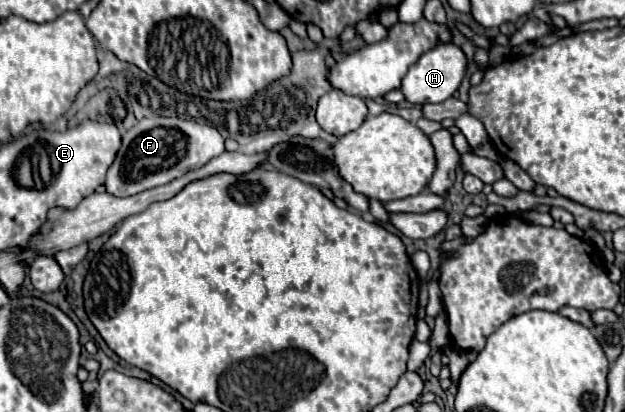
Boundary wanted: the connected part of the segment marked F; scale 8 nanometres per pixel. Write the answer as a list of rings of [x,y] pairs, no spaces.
[[[145,117],[123,135],[123,145],[107,171],[105,187],[115,197],[129,197],[145,189],[165,185],[193,169],[199,169],[213,157],[219,157],[223,151],[223,137],[213,127],[177,117]]]

